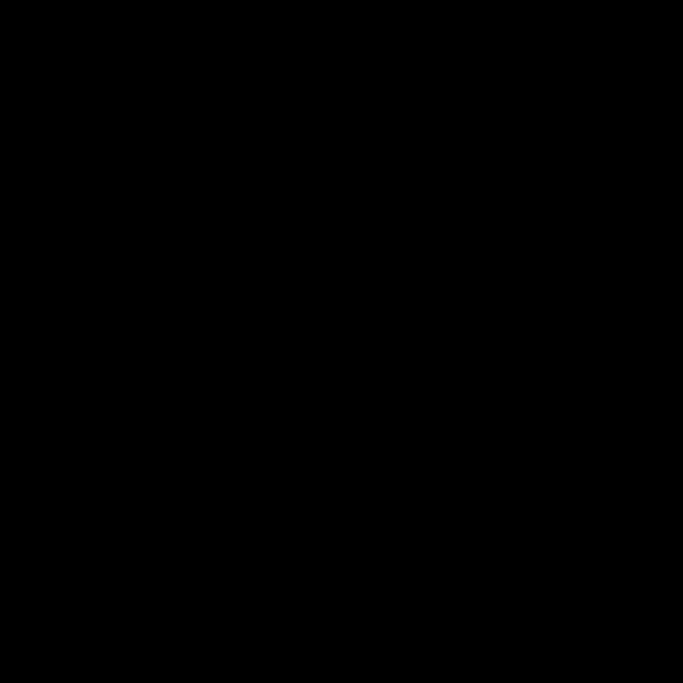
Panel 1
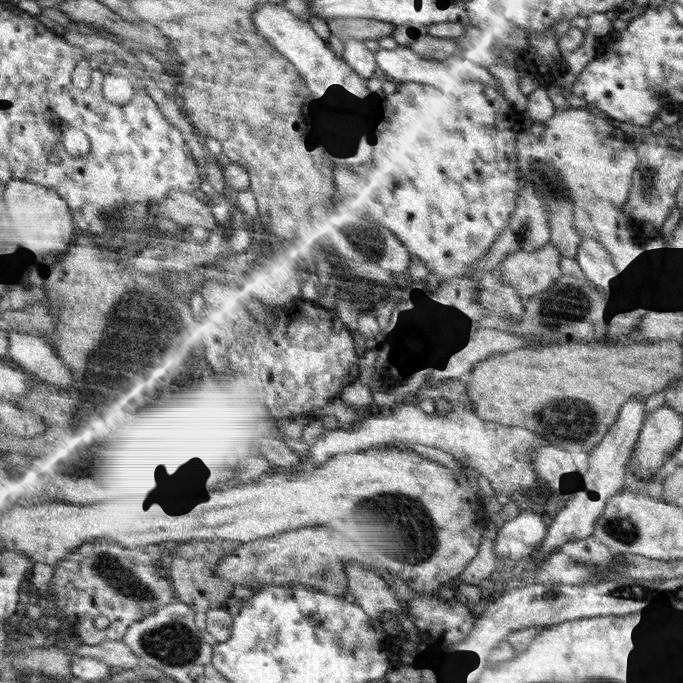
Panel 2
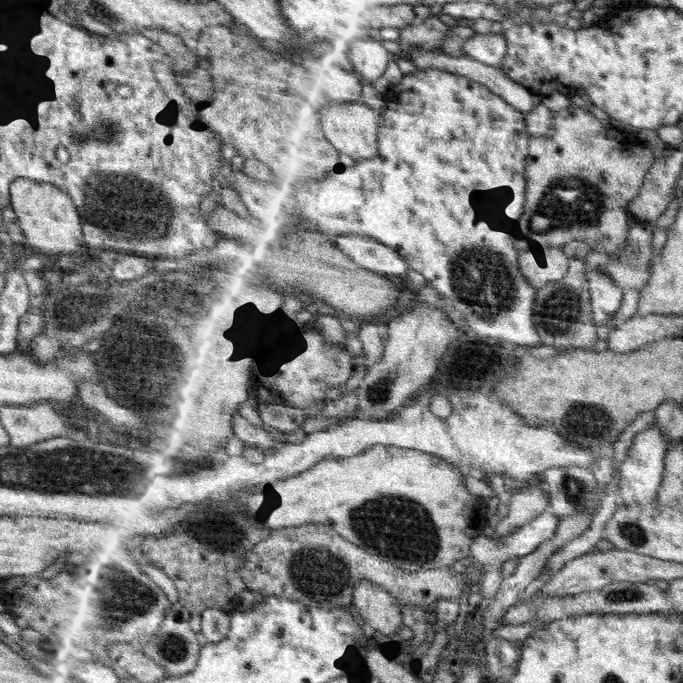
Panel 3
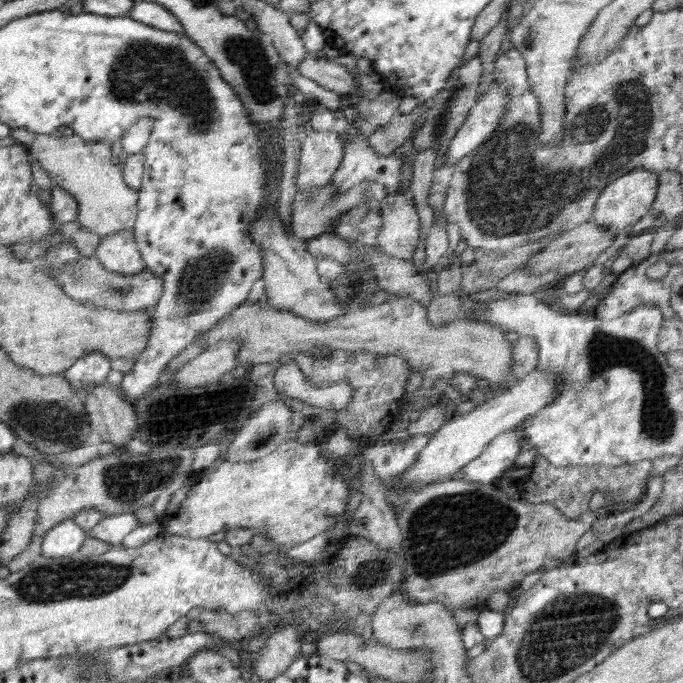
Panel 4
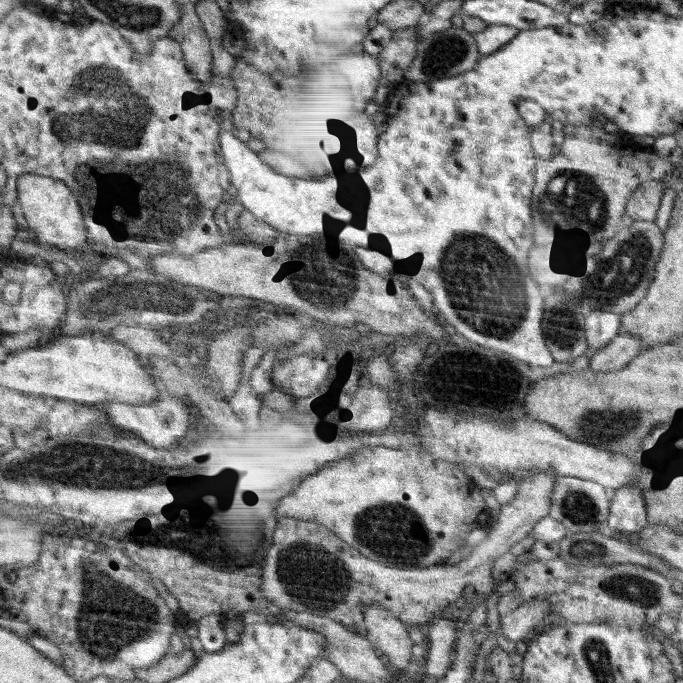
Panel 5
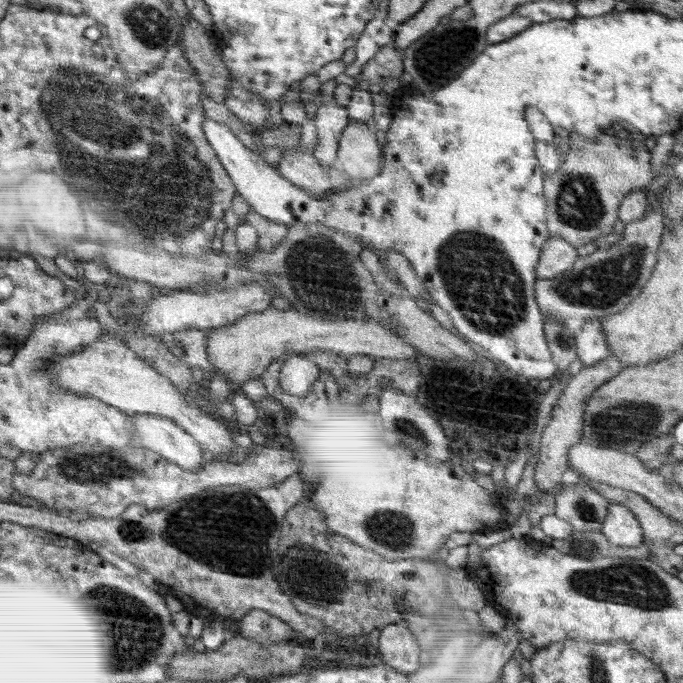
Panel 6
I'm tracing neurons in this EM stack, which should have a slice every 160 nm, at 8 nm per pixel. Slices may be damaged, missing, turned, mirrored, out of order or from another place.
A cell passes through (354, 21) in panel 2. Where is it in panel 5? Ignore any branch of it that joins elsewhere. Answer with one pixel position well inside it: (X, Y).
(405, 13)

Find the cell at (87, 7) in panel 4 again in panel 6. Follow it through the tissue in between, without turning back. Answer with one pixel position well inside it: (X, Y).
(536, 12)

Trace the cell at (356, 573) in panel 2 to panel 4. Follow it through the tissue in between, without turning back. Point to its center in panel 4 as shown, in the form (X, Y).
(283, 646)

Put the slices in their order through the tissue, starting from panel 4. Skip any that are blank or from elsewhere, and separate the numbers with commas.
4, 6, 5, 3, 2

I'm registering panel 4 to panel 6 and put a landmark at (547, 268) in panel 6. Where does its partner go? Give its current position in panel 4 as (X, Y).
(135, 268)

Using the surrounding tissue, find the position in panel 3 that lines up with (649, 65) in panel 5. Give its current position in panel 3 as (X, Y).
(651, 60)

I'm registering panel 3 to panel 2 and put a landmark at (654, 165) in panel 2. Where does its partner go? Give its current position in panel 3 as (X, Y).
(651, 165)

